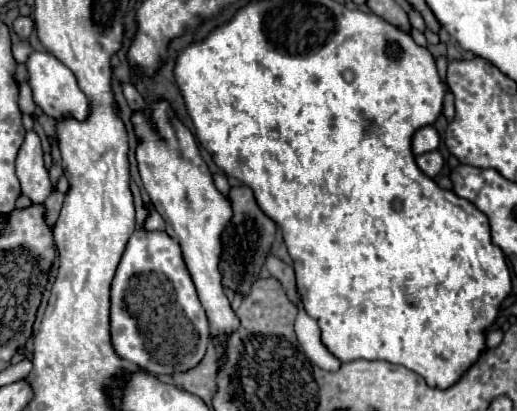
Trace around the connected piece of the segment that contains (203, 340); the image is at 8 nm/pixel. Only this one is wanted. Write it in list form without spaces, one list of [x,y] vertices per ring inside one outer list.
[[[135,230],[127,242],[117,274],[111,284],[111,344],[121,360],[153,372],[153,374],[175,374],[195,368],[209,344],[209,322],[199,302],[195,284],[185,268],[179,244],[167,232],[145,232]]]

